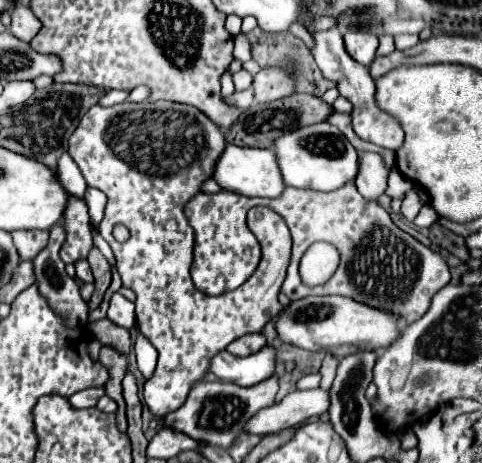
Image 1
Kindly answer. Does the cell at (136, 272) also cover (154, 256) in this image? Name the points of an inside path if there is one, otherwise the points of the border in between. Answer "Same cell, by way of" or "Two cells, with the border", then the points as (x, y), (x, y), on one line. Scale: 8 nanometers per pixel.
Same cell, by way of (146, 264)

